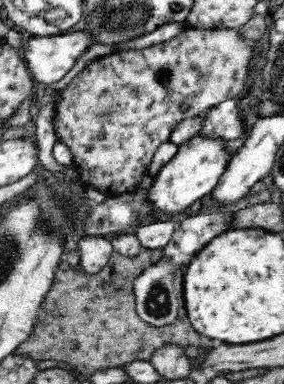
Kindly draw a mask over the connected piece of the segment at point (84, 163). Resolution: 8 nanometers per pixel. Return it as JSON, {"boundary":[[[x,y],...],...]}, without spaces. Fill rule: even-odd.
{"boundary":[[[187,28],[160,44],[150,44],[147,48],[140,48],[128,51],[119,51],[112,54],[106,54],[90,62],[79,74],[71,80],[61,93],[61,98],[56,102],[55,116],[53,124],[55,135],[62,143],[66,144],[72,155],[72,167],[79,174],[82,182],[94,188],[105,196],[118,196],[122,193],[134,192],[137,185],[148,170],[154,152],[160,144],[168,142],[170,132],[174,130],[176,124],[186,118],[198,117],[200,114],[208,111],[212,105],[220,104],[225,100],[236,99],[238,94],[246,88],[248,84],[248,74],[250,74],[250,63],[253,62],[254,44],[246,42],[240,36],[237,29],[192,29]]]}

